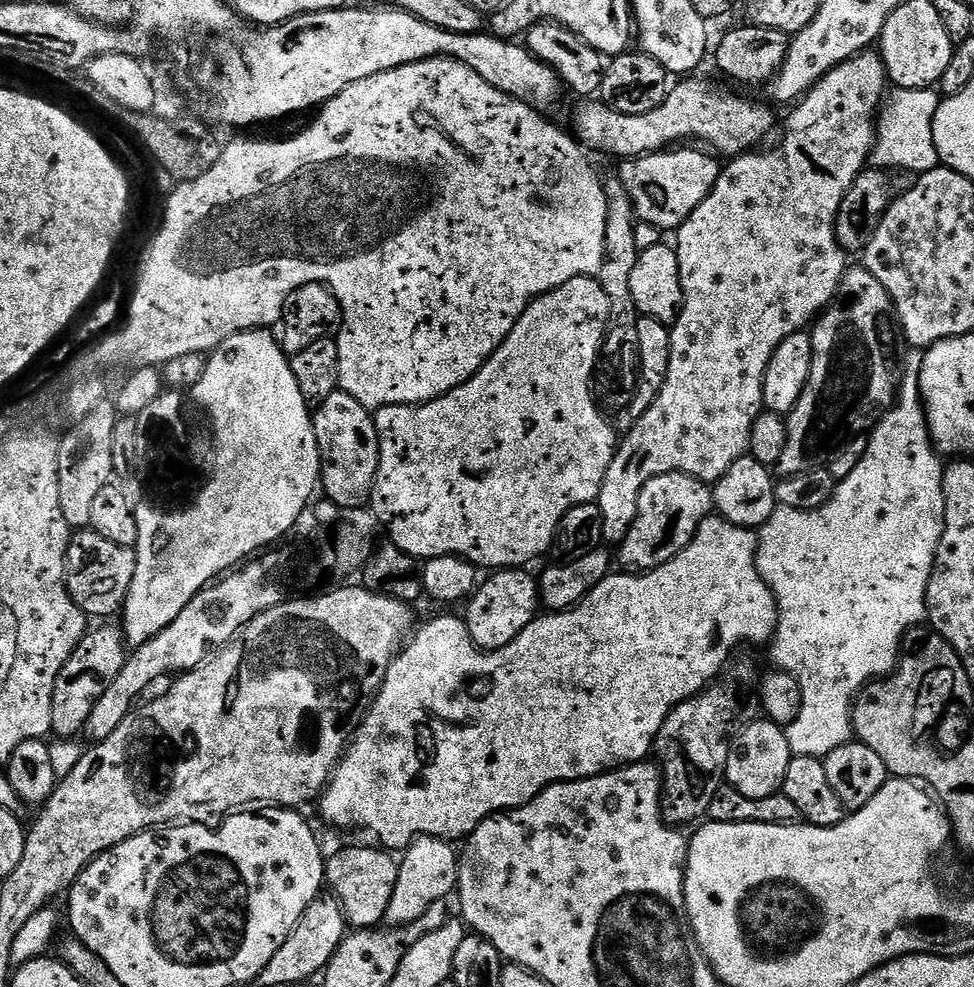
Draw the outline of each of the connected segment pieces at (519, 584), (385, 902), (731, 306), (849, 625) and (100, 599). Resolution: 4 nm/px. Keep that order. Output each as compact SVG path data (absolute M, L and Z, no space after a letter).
M509 568L507 570L496 570L491 573L488 581L481 583L476 591L472 593L467 601L468 613L463 613L462 619L468 626L470 638L482 649L483 652L497 652L502 646L510 646L524 630L530 626L530 622L538 615L538 601L540 600L540 589L535 575L531 576L528 570Z
M375 847L344 848L341 852L334 853L333 856L329 855L324 866L324 879L327 887L331 895L340 899L344 917L356 930L373 929L383 921L386 906L390 906L390 898L398 882L400 865L397 857L383 847Z
M865 50L858 56L853 56L852 59L848 60L844 64L839 64L836 68L831 68L825 75L824 79L819 80L812 89L791 109L792 113L788 116L788 121L784 124L784 133L780 136L780 145L777 148L765 147L763 150L749 150L744 153L743 156L733 156L721 167L720 177L718 182L714 186L714 190L704 199L698 206L698 210L694 210L694 214L690 214L690 218L685 222L684 225L675 233L675 249L676 257L678 258L678 266L680 267L680 277L682 278L682 294L684 295L684 304L680 308L680 316L676 320L676 323L671 325L670 331L672 334L672 345L670 346L670 370L666 374L666 382L662 386L660 391L660 397L656 399L654 403L650 406L650 410L646 410L646 414L635 417L632 429L628 432L628 437L621 439L619 441L618 447L616 449L616 456L610 462L610 470L606 470L606 478L602 482L602 490L600 491L600 499L598 501L600 509L602 510L602 530L604 531L604 544L608 546L619 546L621 542L626 538L626 534L630 530L630 526L634 522L636 517L636 511L638 510L638 498L642 494L642 490L646 486L646 482L650 478L658 478L662 474L667 472L684 472L687 476L693 476L699 480L705 482L715 482L722 478L722 474L726 470L730 470L730 466L734 466L734 462L738 462L740 456L745 455L748 452L748 439L750 438L750 430L754 426L754 422L758 417L760 417L761 411L764 408L764 375L766 374L766 366L770 362L770 358L774 354L774 350L778 350L778 346L786 338L790 338L790 334L795 332L803 332L809 327L819 317L820 313L828 307L836 298L836 293L840 291L840 280L843 278L846 271L846 263L844 264L844 259L846 259L846 253L843 248L841 248L840 243L836 241L836 215L838 210L842 206L842 202L846 198L846 194L850 190L850 186L854 181L856 181L857 176L864 171L866 165L869 163L870 157L872 155L872 145L876 142L876 126L878 123L877 112L881 107L882 101L885 99L884 96L884 84L886 85L886 73L884 71L884 64L881 62L879 55L875 51Z
M905 367L903 369L895 401L891 409L880 417L880 421L876 423L875 428L871 429L867 441L866 454L862 458L862 462L858 462L858 466L854 466L854 470L845 480L837 483L836 491L833 492L832 496L821 508L794 510L793 508L778 506L774 510L772 517L758 529L756 569L776 599L776 632L772 635L770 641L772 660L776 663L773 665L779 671L787 672L789 676L793 676L796 680L796 685L800 688L799 712L791 723L785 727L787 742L790 745L792 754L795 756L823 759L832 750L836 750L838 746L847 744L853 739L852 701L867 684L871 684L872 681L879 680L885 676L891 676L902 655L900 639L904 635L907 637L913 630L919 629L928 618L926 586L930 582L934 558L938 554L938 542L942 542L942 530L944 529L944 519L946 518L946 498L942 490L946 464L942 459L941 453L937 452L936 446L932 442L932 435L928 432L928 418L924 414L924 406L920 395L920 382L915 367Z
M80 530L69 539L68 553L64 563L64 581L68 584L68 593L85 616L112 618L124 607L130 594L130 582L134 582L136 569L136 549L118 546L102 538L102 534L91 530Z

